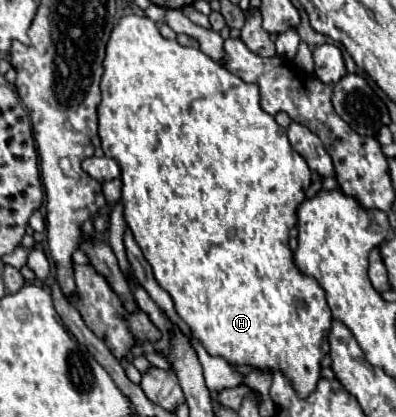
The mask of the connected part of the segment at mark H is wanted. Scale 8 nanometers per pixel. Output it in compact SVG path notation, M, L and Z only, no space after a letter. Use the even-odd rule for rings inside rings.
M123 16L111 32L105 54L105 74L101 78L103 100L99 104L99 136L101 148L109 158L121 162L121 202L125 208L125 220L131 228L145 260L151 264L157 284L167 290L173 298L175 312L191 328L193 338L209 352L225 358L233 366L251 366L259 370L281 370L293 384L299 398L307 398L321 378L321 358L329 354L329 330L331 330L331 310L325 302L325 292L315 278L301 274L293 262L293 252L289 248L289 230L297 224L297 208L305 200L305 190L311 184L311 170L307 162L293 152L285 130L275 122L271 114L265 114L259 106L257 84L247 84L235 74L229 74L223 64L211 60L197 48L179 46L177 40L165 40L159 28L147 16Z

